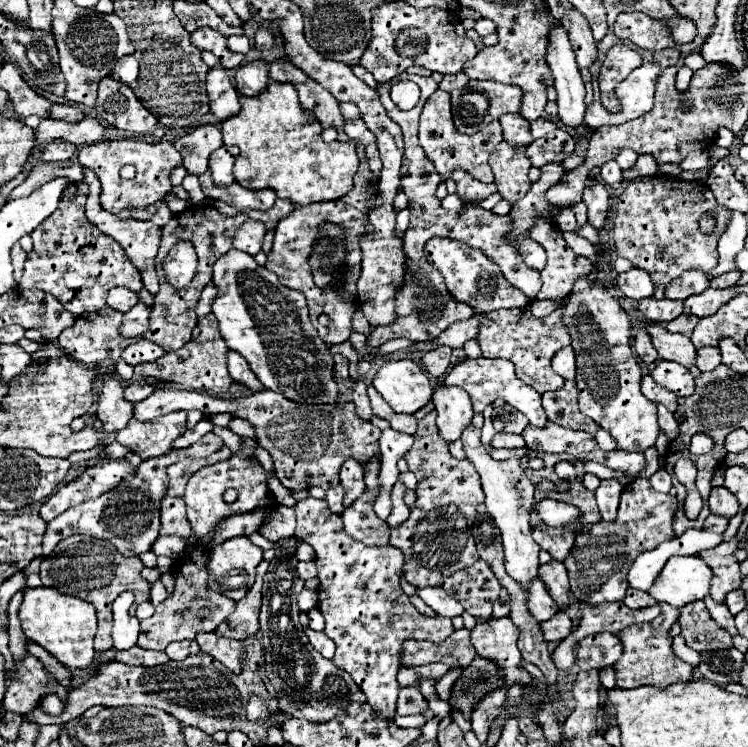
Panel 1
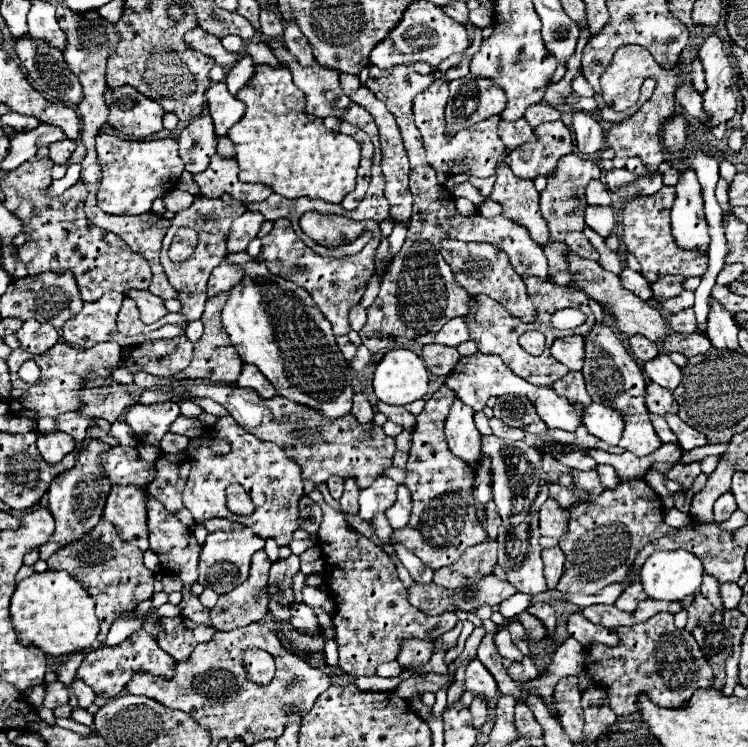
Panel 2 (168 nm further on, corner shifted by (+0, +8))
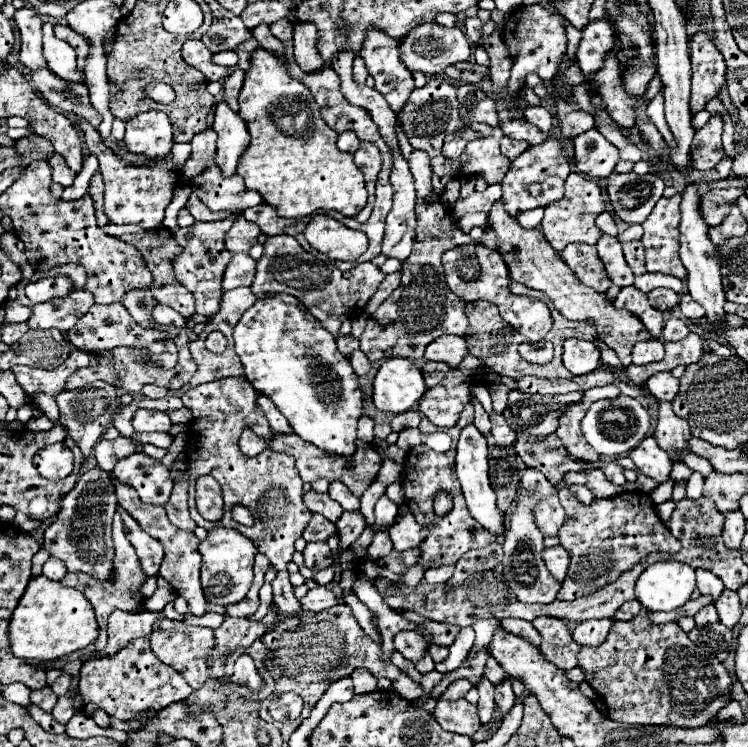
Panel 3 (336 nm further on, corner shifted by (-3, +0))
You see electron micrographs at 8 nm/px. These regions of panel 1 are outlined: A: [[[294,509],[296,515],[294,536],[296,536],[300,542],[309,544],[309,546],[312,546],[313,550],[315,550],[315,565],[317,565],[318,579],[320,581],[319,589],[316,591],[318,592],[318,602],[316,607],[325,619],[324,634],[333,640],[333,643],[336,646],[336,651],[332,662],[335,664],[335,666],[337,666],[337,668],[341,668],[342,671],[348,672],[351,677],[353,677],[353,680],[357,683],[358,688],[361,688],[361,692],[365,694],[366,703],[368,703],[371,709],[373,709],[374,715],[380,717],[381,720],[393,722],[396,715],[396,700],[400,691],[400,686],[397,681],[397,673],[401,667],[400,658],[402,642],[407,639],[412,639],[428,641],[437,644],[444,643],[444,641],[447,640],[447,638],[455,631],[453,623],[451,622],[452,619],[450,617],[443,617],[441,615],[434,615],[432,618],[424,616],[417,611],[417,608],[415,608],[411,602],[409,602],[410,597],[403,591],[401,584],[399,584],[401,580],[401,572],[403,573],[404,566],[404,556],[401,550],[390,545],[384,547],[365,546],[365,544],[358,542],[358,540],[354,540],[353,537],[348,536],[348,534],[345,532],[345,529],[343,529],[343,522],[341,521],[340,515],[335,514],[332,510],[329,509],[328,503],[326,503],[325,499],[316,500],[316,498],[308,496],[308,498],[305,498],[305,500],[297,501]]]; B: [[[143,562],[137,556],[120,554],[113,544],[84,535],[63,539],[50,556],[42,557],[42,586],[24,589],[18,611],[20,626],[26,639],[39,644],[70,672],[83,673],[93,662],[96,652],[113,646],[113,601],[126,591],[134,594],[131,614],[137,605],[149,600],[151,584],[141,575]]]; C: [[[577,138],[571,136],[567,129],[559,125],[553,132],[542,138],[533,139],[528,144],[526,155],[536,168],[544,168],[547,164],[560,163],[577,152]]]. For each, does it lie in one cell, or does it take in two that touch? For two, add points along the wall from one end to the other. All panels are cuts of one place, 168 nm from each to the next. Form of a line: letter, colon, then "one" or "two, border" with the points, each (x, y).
A: one
B: two, border (42, 586), (79, 597), (93, 606), (97, 619), (93, 637), (96, 651)
C: one

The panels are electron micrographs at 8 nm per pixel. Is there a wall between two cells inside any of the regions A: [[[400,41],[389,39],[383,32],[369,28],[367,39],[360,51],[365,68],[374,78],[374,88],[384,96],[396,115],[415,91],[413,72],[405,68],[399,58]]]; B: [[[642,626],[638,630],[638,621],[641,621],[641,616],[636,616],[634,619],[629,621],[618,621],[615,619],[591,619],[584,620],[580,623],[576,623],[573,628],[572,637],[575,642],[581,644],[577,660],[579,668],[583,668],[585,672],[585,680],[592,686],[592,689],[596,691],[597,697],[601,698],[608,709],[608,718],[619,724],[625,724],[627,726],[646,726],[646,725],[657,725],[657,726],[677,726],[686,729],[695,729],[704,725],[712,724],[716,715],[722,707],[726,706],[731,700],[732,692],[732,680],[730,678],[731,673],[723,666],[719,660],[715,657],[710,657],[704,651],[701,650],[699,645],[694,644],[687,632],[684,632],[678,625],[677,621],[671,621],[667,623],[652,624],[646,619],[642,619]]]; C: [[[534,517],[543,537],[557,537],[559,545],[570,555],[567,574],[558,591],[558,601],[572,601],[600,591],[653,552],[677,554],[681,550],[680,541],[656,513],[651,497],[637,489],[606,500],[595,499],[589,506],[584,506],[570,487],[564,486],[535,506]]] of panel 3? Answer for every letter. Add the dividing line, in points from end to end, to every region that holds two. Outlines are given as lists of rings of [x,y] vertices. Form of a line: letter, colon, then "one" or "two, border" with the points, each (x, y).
A: one
B: two, border (613, 619), (606, 637), (601, 643), (596, 646), (581, 646)
C: two, border (557, 493), (559, 504), (564, 510), (564, 521), (557, 531), (557, 536)

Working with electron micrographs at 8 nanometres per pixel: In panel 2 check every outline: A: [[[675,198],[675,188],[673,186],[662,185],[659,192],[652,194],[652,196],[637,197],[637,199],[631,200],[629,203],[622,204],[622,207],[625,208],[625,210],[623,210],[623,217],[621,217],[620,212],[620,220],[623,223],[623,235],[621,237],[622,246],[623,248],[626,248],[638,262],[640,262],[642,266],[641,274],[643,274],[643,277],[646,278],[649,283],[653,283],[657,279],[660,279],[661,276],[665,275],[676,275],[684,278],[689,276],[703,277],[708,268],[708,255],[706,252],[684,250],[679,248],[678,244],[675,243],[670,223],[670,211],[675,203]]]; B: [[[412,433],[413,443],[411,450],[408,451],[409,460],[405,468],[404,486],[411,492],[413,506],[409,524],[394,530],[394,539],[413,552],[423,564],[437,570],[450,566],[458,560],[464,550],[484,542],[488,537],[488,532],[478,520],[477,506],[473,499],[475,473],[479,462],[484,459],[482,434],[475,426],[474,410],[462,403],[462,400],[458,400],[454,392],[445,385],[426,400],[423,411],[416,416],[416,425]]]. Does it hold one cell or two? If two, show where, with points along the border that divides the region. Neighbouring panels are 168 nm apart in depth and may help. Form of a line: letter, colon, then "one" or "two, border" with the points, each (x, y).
A: one
B: two, border (457, 398), (450, 406), (445, 417), (444, 435), (448, 449), (464, 461), (474, 473)

